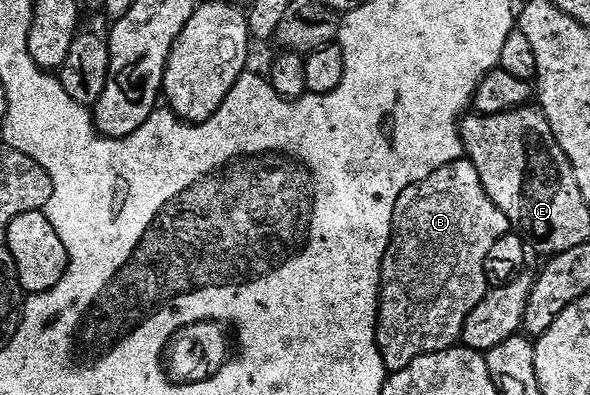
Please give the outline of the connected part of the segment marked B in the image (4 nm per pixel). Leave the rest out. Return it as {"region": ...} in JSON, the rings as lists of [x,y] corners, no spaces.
{"region":[[[466,157],[437,169],[437,173],[429,173],[429,177],[425,177],[425,181],[417,181],[417,185],[409,185],[409,189],[405,189],[405,193],[401,193],[401,197],[397,197],[397,205],[393,209],[393,221],[391,222],[391,244],[387,247],[381,269],[379,320],[375,330],[375,340],[388,372],[405,369],[422,355],[447,351],[462,340],[465,321],[469,317],[469,313],[473,313],[473,309],[477,309],[477,305],[481,305],[481,301],[489,290],[487,270],[485,269],[489,249],[493,249],[493,245],[497,245],[497,241],[501,241],[501,237],[508,235],[511,230],[510,221],[505,217],[505,213],[501,213],[501,209],[497,209],[497,205],[493,205],[489,193],[485,193],[485,189],[481,185],[481,177],[477,177],[477,169],[473,169],[470,159]]]}

